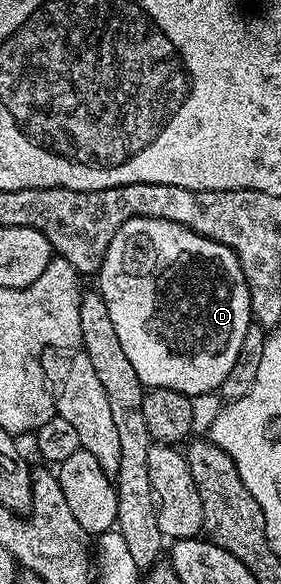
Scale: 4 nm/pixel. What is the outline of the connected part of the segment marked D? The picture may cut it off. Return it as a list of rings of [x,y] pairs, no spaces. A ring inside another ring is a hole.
[[[134,217],[124,223],[113,235],[113,243],[109,243],[109,251],[103,260],[103,266],[97,274],[97,292],[105,299],[105,307],[109,307],[109,319],[113,319],[113,327],[117,327],[117,340],[128,357],[129,363],[133,363],[133,371],[137,371],[137,379],[147,389],[168,389],[183,393],[192,399],[199,399],[202,393],[215,393],[225,383],[226,377],[234,371],[242,345],[249,338],[251,325],[253,326],[253,314],[251,311],[251,292],[245,279],[245,271],[237,259],[237,255],[229,247],[217,243],[213,239],[205,239],[197,235],[192,229],[187,229],[176,221],[165,219],[153,219],[152,217]]]

